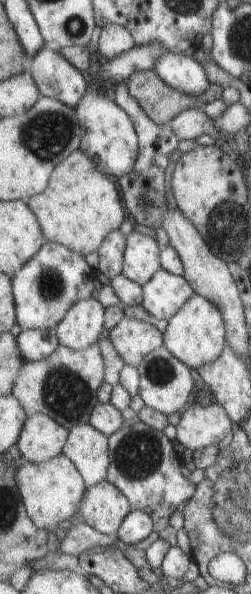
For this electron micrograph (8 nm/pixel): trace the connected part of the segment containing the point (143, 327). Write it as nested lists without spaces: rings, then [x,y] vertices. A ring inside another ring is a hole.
[[[129,316],[111,330],[111,338],[128,365],[138,367],[154,350],[166,347],[166,334],[160,332],[156,322]]]

